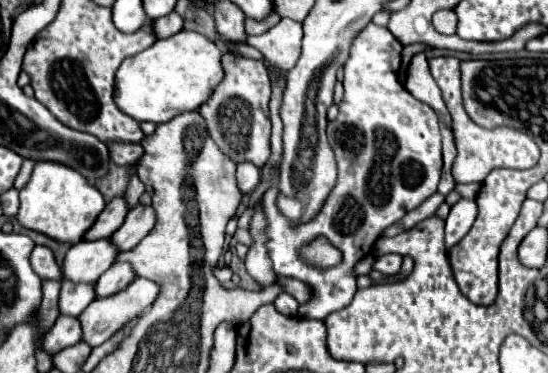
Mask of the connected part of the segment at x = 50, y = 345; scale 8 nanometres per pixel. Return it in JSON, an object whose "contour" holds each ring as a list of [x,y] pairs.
{"contour":[[[59,316],[53,328],[43,336],[41,340],[41,350],[47,354],[57,354],[59,350],[73,346],[75,342],[81,340],[81,324],[77,318],[71,316]]]}

